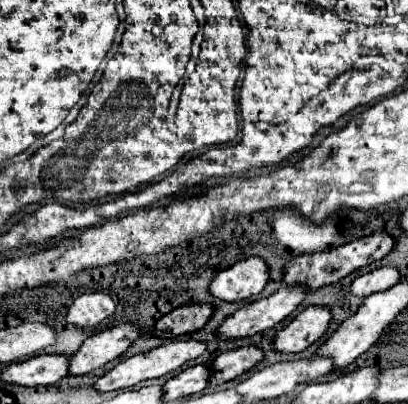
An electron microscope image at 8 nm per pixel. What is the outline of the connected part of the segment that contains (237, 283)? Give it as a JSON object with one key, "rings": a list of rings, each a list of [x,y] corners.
{"rings":[[[249,257],[225,271],[219,271],[209,285],[209,293],[221,301],[243,301],[259,295],[267,281],[269,275],[265,261]]]}

